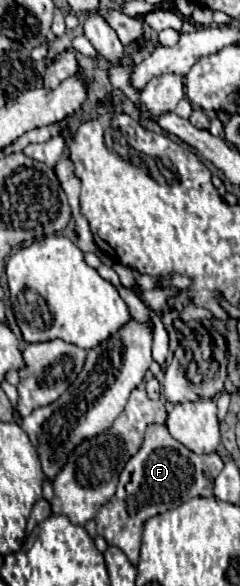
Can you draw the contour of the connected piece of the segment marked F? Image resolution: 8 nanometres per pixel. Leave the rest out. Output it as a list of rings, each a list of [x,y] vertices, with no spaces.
[[[150,426],[144,446],[126,462],[124,470],[120,472],[116,494],[96,514],[98,534],[104,536],[110,546],[122,548],[128,560],[136,566],[144,522],[156,514],[180,506],[182,502],[188,502],[194,496],[212,496],[216,474],[212,464],[218,464],[218,470],[222,470],[220,462],[222,460],[216,454],[198,456],[190,452],[184,444],[170,436],[166,426]]]

